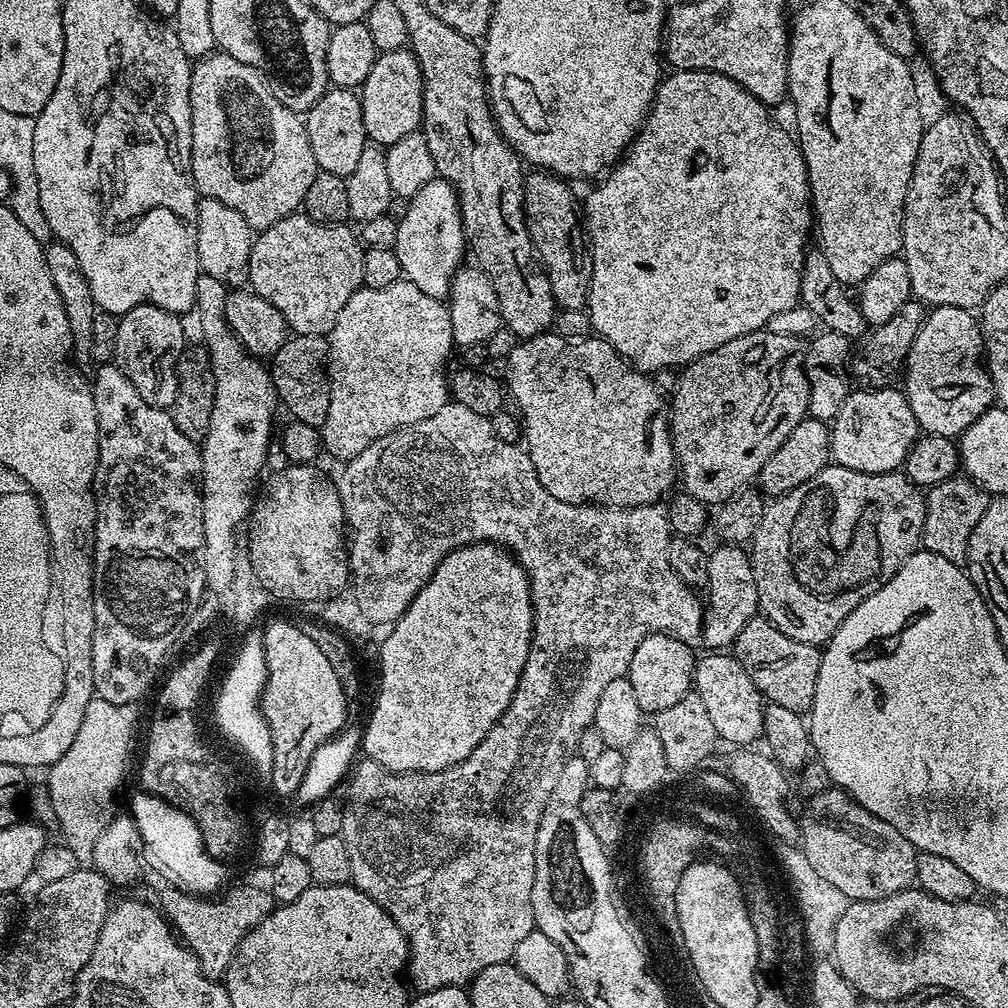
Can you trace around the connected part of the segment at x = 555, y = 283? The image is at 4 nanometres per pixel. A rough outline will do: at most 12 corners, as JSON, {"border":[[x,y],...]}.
{"border":[[524,177],[532,247],[560,310],[588,307],[592,261],[569,181]]}

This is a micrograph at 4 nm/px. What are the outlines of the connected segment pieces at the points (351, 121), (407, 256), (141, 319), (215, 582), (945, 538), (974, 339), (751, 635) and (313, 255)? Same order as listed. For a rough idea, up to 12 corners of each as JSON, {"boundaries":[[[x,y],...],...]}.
{"boundaries":[[[329,87],[303,117],[319,171],[347,178],[369,147],[359,91]],[[455,185],[409,199],[393,251],[403,277],[445,299],[468,248]],[[179,315],[119,317],[114,363],[142,402],[171,409],[184,352]],[[200,275],[214,374],[199,445],[204,581],[232,578],[278,412],[272,374],[232,335],[229,289]],[[957,474],[927,489],[922,548],[968,559],[990,499]],[[933,307],[902,372],[927,435],[958,438],[996,391],[969,309]],[[758,614],[734,655],[765,701],[811,713],[822,655]],[[347,223],[253,239],[247,283],[297,336],[327,337],[363,285]]]}

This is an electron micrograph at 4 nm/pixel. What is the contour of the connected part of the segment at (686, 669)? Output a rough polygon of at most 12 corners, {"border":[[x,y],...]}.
{"border":[[651,632],[628,681],[640,711],[674,706],[693,687],[697,657],[667,632]]}

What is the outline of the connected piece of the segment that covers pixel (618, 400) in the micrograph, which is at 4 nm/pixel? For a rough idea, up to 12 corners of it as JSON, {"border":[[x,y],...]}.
{"border":[[603,338],[506,361],[538,482],[567,504],[656,504],[670,408]]}

